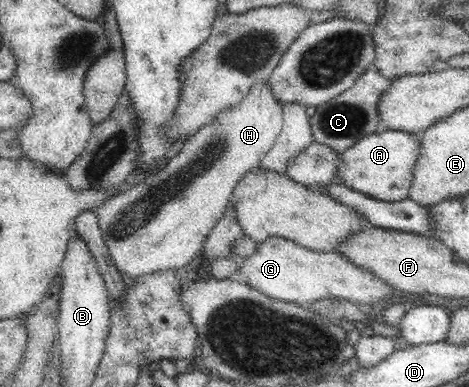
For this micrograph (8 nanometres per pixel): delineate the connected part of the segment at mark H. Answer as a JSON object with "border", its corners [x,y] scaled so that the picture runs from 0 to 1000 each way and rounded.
{"border":[[[571,209],[544,214],[501,282],[422,333],[348,442],[220,519],[203,540],[209,589],[254,711],[288,724],[348,695],[390,695],[426,659],[505,473],[578,390],[603,315],[601,274],[578,251]]]}

